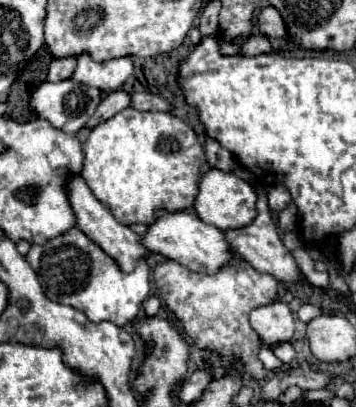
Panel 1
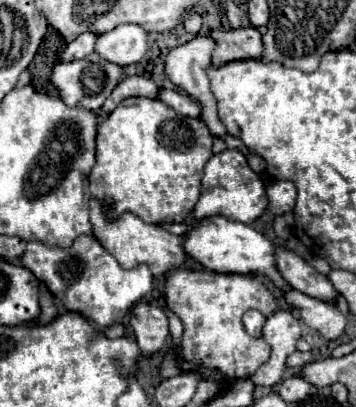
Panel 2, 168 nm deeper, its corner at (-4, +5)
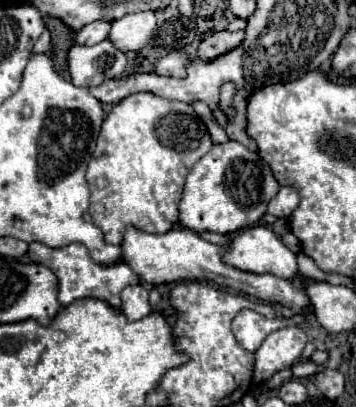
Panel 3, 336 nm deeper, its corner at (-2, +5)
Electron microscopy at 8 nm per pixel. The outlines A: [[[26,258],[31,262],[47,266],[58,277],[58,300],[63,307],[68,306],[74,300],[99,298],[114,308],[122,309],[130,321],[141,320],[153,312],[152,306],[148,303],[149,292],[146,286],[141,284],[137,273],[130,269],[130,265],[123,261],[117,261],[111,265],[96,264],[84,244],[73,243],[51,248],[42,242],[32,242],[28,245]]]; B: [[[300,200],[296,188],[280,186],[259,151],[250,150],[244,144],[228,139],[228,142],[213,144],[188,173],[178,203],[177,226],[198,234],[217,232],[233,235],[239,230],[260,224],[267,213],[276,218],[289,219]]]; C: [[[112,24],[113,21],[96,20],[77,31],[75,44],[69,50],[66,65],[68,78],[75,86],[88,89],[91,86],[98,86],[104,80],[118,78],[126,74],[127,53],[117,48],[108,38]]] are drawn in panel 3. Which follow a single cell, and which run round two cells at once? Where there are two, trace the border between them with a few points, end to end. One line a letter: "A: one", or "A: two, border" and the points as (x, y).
A: two, border (139, 282), (129, 284), (121, 291), (121, 308)
B: two, border (280, 186), (267, 203), (267, 212)
C: two, border (107, 37), (91, 45), (75, 44)

